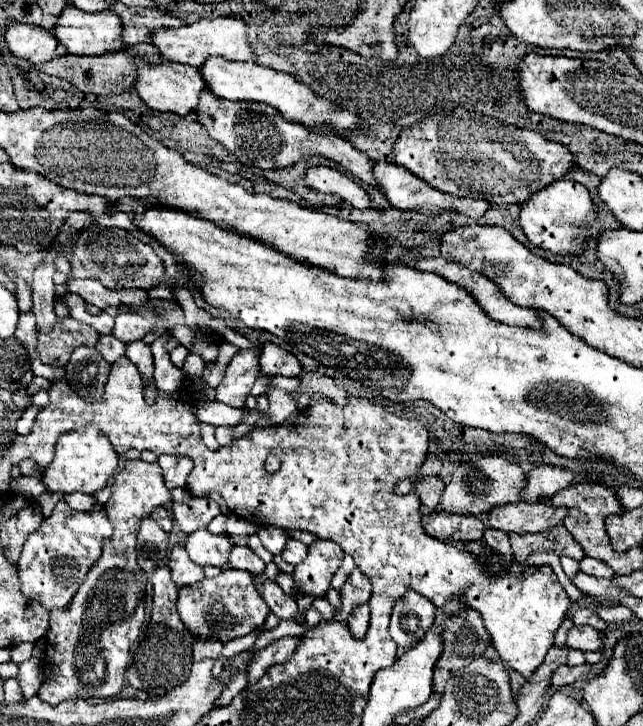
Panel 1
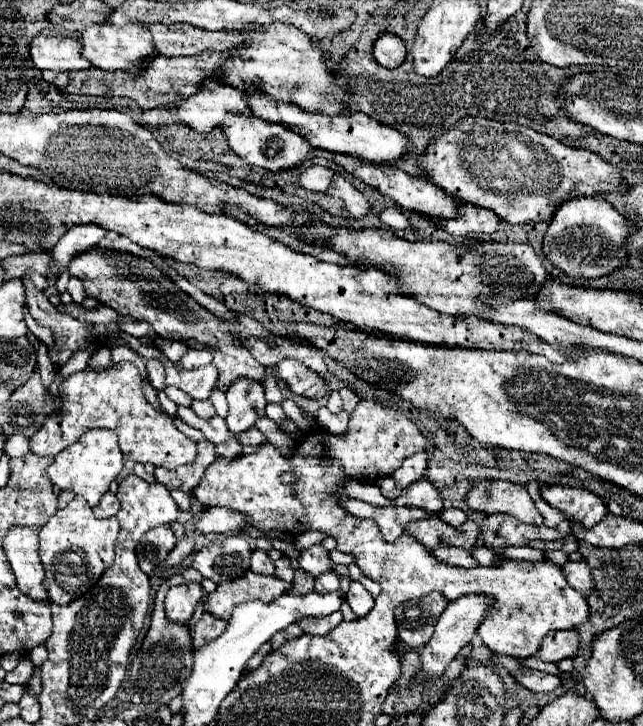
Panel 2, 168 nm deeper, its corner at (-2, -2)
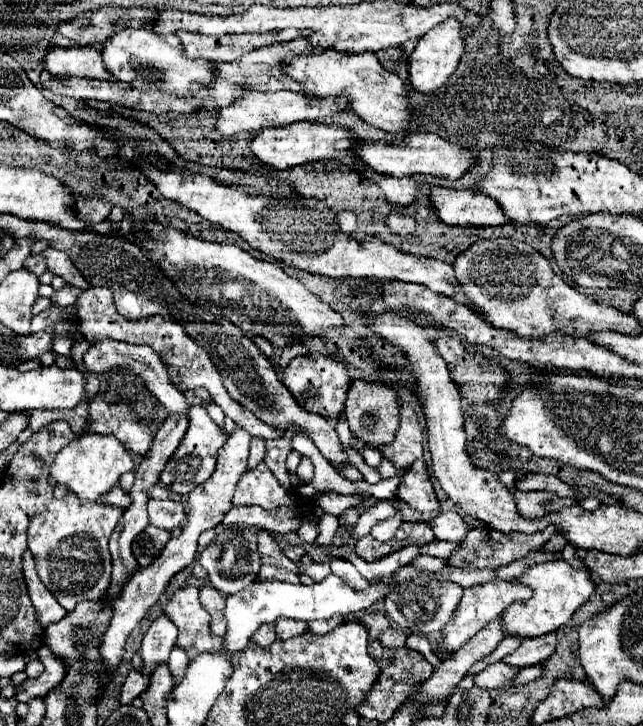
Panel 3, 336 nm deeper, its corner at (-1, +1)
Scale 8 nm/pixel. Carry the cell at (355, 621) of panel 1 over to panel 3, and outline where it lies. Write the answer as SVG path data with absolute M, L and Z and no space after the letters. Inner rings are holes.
M333 558L331 560L331 572L341 576L353 590L367 590L371 586L371 582L367 578L363 578L357 572L357 568L349 560L345 560L345 558Z

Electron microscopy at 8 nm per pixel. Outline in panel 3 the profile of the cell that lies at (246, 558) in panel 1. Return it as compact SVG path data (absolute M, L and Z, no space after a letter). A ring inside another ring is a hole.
M259 532L257 534L257 540L259 540L259 556L261 556L261 562L263 564L269 564L269 566L279 566L279 568L287 568L291 572L297 572L297 564L291 562L281 546L273 540L273 536L269 532Z

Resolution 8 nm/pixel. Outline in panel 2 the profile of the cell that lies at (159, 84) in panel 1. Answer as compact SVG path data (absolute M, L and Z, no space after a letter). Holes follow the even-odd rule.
M206 81L198 93L182 99L176 109L176 115L198 133L210 133L214 127L222 127L228 113L254 115L244 91L218 81Z

